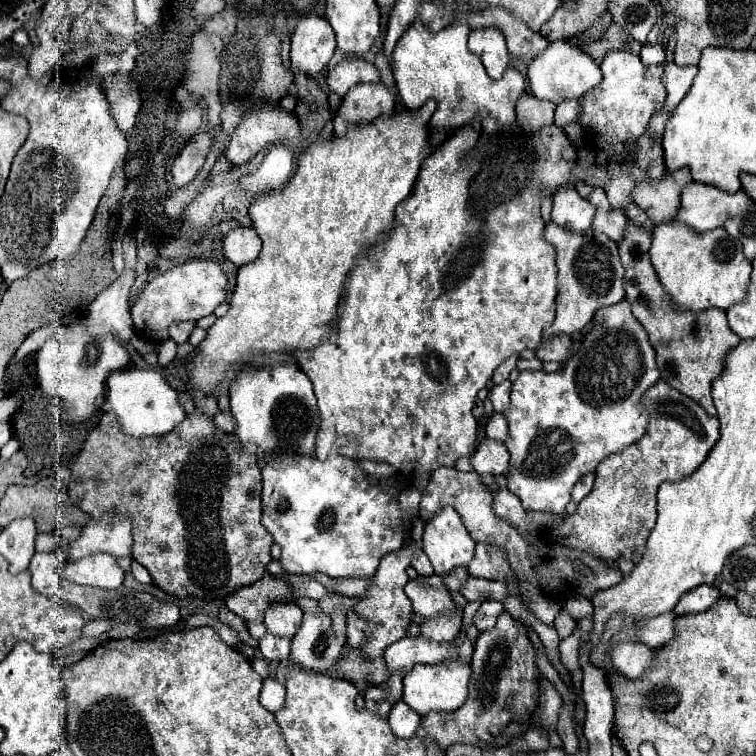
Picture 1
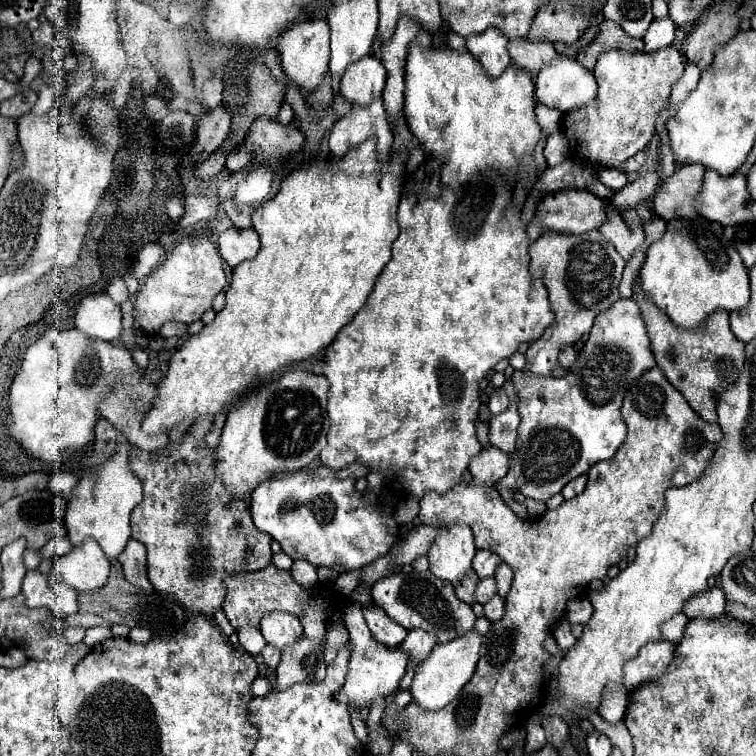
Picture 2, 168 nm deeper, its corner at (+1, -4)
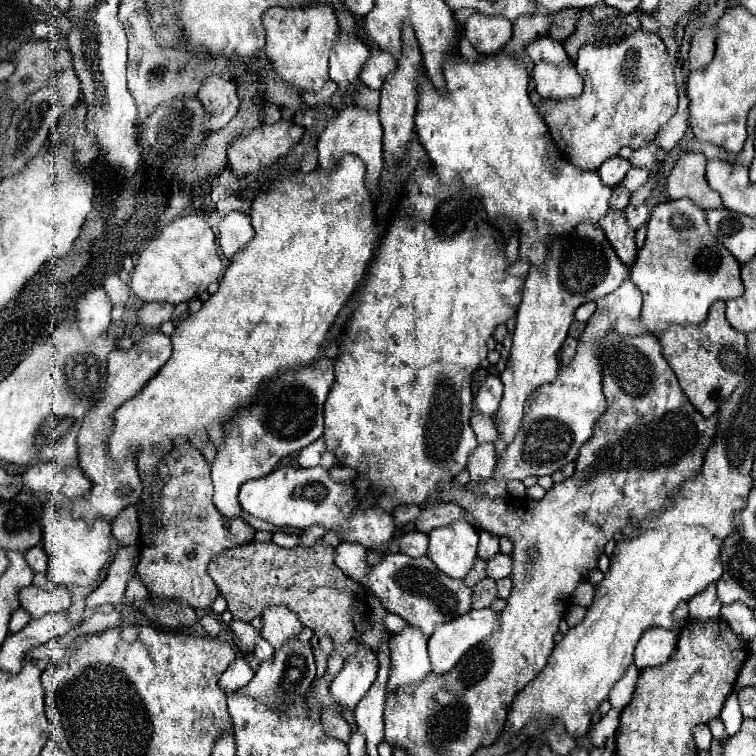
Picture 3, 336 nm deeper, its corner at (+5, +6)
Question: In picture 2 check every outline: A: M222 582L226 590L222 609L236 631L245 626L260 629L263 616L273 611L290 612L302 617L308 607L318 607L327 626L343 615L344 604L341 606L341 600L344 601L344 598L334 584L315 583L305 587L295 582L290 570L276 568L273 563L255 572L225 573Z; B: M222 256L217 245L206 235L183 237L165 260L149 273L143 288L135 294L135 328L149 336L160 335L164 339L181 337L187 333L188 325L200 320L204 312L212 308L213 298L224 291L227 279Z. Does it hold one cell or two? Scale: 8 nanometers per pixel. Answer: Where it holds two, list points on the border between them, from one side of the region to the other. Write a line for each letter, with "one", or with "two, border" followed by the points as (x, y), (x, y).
A: one
B: two, border (187, 325), (182, 321), (167, 321), (157, 330), (158, 334)

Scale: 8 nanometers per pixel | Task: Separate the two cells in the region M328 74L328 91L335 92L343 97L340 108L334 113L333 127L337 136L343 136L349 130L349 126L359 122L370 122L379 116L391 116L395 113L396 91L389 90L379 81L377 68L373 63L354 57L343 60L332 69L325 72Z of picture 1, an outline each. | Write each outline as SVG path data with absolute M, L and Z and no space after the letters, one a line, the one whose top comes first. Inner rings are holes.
M354 57L343 60L336 64L332 69L325 72L328 74L328 91L344 97L353 86L362 83L376 83L379 81L377 68L373 63L363 60L363 58Z
M380 81L353 86L334 113L335 134L343 136L353 124L370 122L379 116L391 116L395 113L395 93Z

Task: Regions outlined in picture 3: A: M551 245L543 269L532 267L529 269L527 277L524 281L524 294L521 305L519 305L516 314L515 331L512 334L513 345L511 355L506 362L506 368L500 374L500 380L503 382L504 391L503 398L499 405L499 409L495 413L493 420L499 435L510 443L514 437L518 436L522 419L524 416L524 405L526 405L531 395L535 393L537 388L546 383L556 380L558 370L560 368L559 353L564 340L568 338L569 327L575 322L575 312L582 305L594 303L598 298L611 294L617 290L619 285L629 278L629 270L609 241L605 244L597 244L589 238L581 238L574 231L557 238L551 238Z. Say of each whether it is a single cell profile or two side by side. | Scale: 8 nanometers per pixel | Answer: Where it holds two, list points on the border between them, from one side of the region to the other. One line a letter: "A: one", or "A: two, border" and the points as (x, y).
A: one

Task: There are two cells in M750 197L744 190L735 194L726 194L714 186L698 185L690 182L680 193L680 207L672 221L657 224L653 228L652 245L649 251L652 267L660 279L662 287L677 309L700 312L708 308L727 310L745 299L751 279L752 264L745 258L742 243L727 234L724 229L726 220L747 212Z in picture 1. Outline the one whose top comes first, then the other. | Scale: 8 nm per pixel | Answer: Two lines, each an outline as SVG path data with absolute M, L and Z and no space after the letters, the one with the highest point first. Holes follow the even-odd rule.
M690 182L680 193L680 207L672 221L698 232L723 227L726 220L747 212L750 197L744 190L726 194L714 186Z
M676 221L657 224L649 255L662 287L677 309L700 312L713 307L726 311L746 297L752 264L744 256L742 243L727 234L724 227L698 232Z

